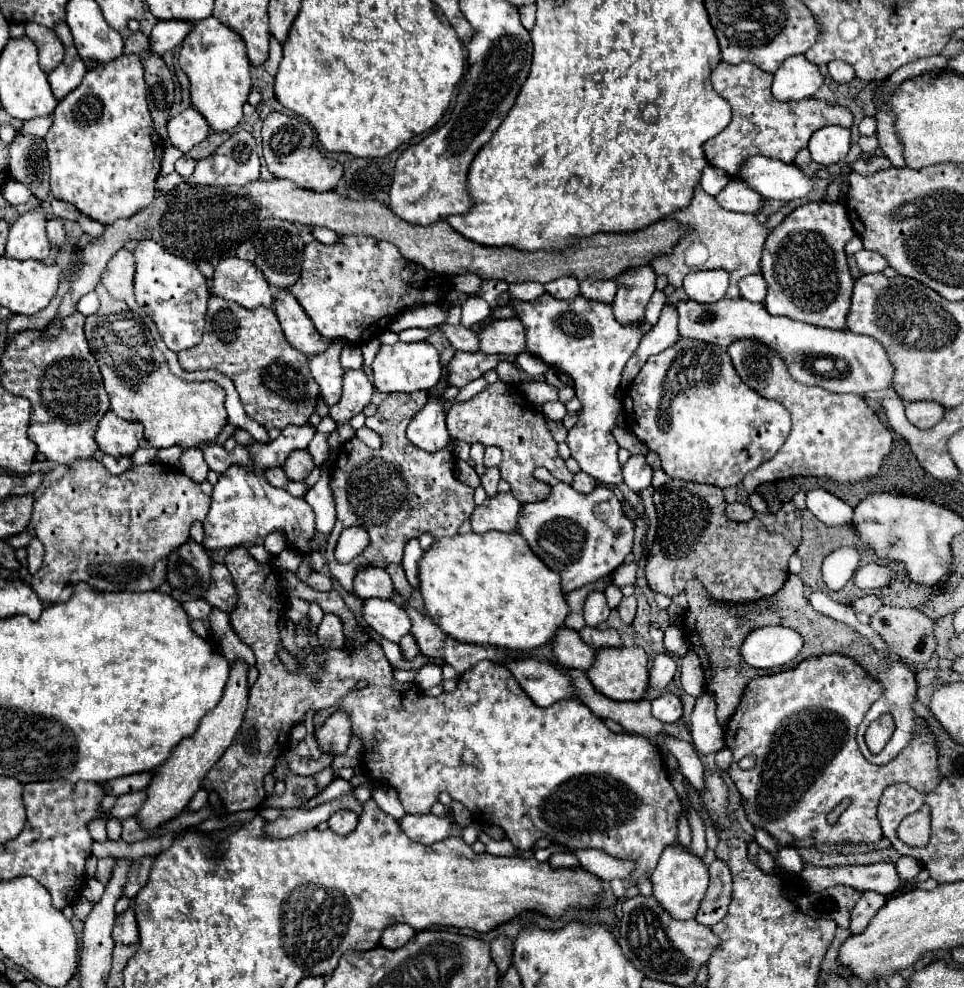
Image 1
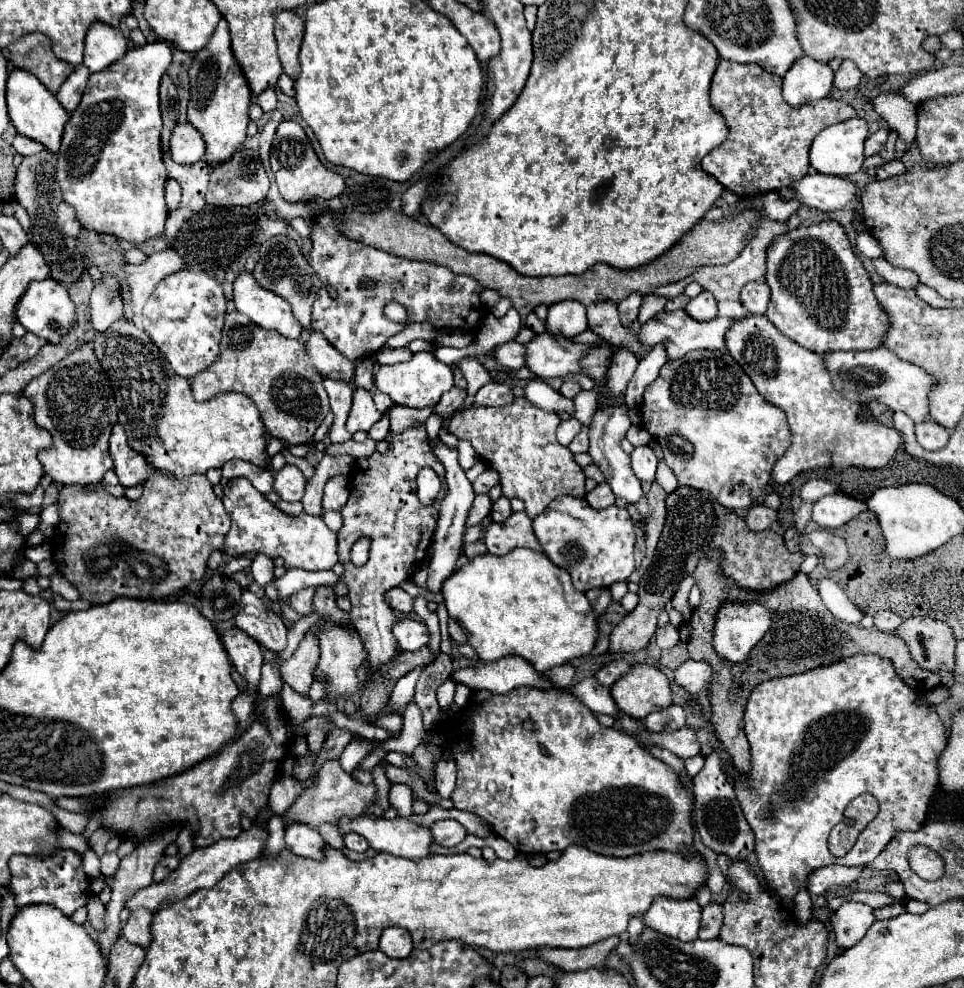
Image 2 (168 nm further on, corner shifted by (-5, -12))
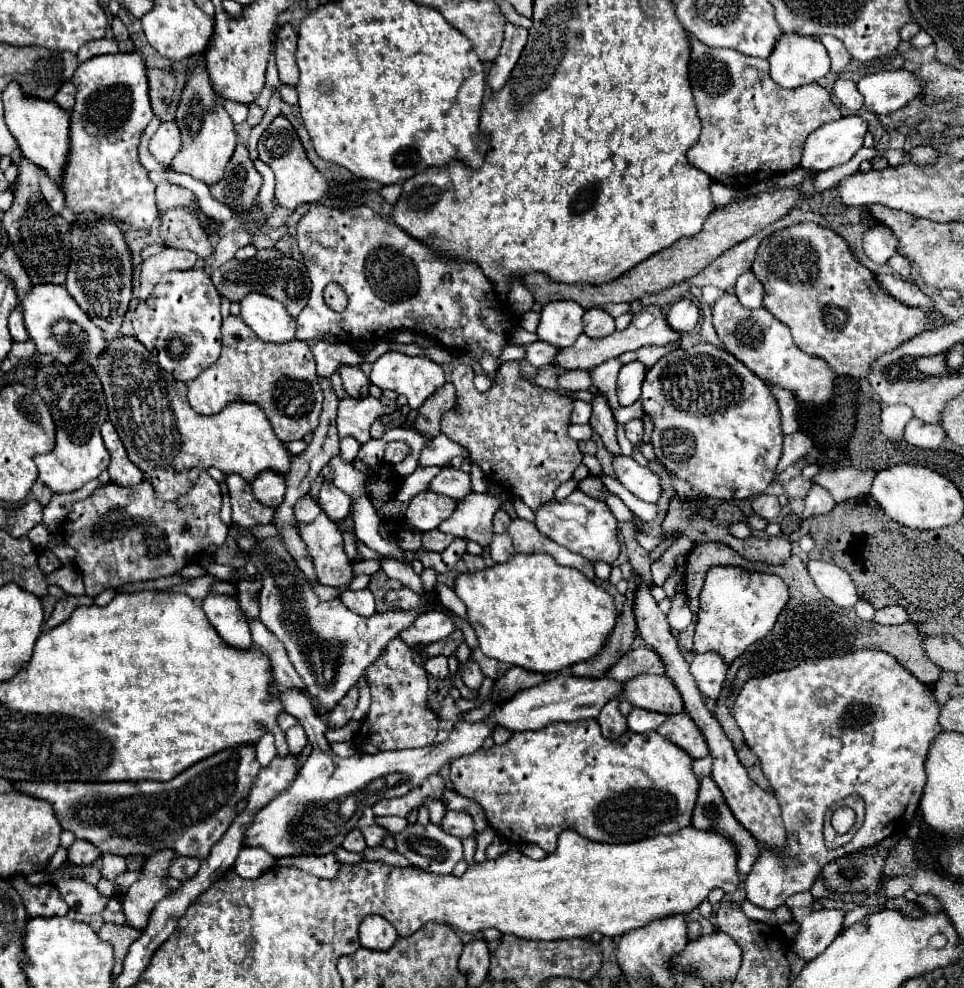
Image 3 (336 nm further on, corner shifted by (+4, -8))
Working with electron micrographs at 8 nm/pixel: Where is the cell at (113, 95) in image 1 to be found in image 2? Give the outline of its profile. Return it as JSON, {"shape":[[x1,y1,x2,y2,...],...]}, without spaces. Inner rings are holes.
{"shape":[[151,42,143,48,129,50,123,58,113,62,101,72,89,76,87,90,81,104,65,126,61,148,57,152,57,182,63,192,63,200,73,206,81,226,91,232,113,234,127,242,145,242,157,238,167,220,165,206,165,182,167,170,161,154,161,110,159,110,159,80,173,60,171,42]]}

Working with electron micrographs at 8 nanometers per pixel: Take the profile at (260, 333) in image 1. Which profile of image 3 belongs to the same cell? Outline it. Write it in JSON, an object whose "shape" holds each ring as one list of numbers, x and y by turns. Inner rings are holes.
{"shape":[[228,316,222,322,222,354,214,366,188,382,188,402,198,414,218,414,230,402,254,402,270,418,276,436,282,442,292,442,316,430,322,412,322,390,306,342,268,344,258,340,240,316]]}

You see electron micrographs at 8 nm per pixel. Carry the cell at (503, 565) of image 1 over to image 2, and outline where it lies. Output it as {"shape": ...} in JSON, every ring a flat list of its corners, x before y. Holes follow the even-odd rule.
{"shape":[[515,548,503,556,475,556,447,580,443,580,441,594,445,598,449,618,453,618,465,630,467,644,483,662,495,662,503,656,517,654,537,666,539,672,547,672,553,666,561,666,573,658,589,654,597,638,597,618,585,594,573,588,567,570,557,568,551,560,547,560,545,554,529,548]]}

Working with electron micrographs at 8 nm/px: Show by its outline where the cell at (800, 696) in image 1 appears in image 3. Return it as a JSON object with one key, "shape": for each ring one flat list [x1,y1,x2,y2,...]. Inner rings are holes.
{"shape":[[858,650,846,656,810,660,792,670,750,678,744,684,734,704,734,718,744,732,746,744,760,758,764,776,776,790,776,800,782,808,782,818,788,832,788,854,760,846,760,856,754,870,744,882,748,902,766,910,776,910,784,906,788,896,810,890,816,876,830,860,874,846,882,838,902,832,908,826,918,810,926,784,924,760,928,748,942,732,938,708,940,704,928,686,914,678,914,674,910,674,894,656,878,650],[850,794,858,794,864,800,864,824,848,844,830,850,824,846,822,836,826,810,830,804]]}

